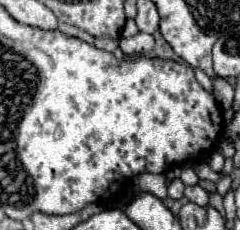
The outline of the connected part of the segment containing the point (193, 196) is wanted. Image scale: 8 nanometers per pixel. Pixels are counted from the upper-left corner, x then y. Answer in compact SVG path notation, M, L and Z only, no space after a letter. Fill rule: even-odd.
M195 185L195 187L185 187L185 197L187 197L189 201L201 205L201 207L209 205L209 193L207 193L205 189L201 189L199 185Z

